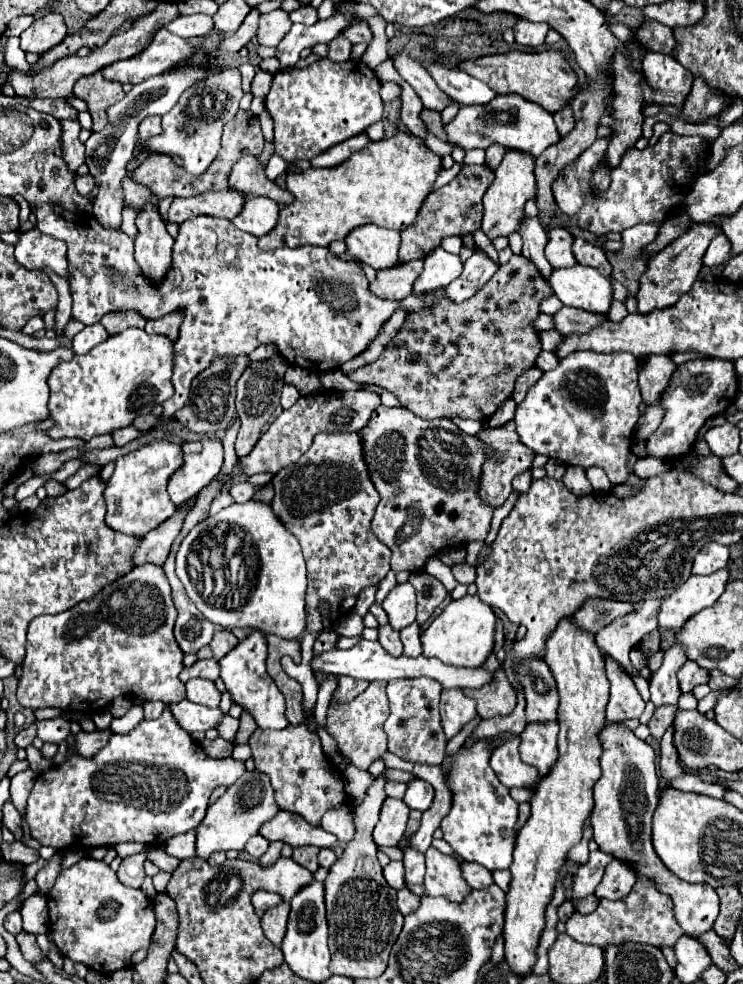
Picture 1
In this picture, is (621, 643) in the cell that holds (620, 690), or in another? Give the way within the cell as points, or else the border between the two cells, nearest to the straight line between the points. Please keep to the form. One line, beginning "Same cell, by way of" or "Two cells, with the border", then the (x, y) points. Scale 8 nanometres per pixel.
Two cells, with the border (605, 654), (614, 656), (614, 659), (626, 669), (646, 703)

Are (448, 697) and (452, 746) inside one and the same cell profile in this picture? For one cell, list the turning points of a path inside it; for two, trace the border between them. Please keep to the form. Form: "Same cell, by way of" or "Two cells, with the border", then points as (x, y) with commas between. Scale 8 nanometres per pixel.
Two cells, with the border (448, 739), (454, 738), (462, 730), (462, 727), (464, 725), (472, 721), (478, 715)

